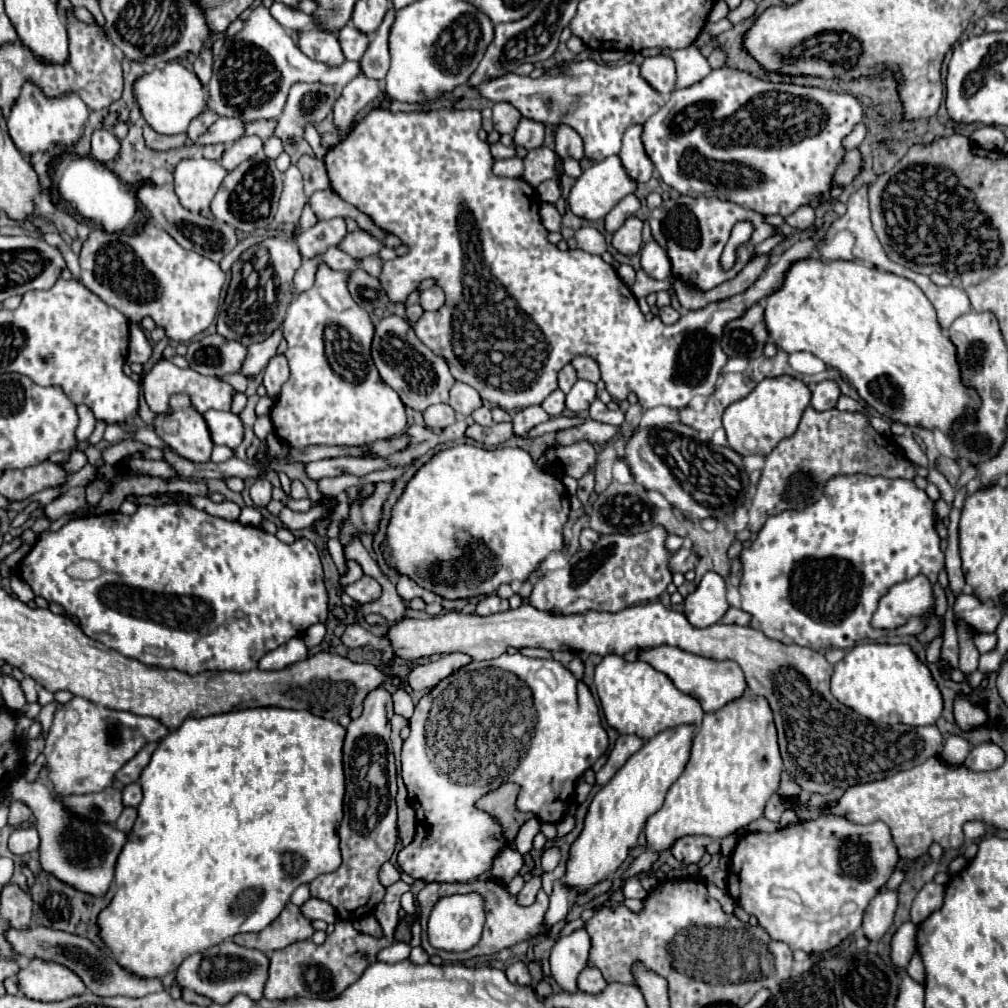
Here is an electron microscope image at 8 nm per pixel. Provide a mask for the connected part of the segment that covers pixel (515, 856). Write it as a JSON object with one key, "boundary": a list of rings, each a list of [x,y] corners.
{"boundary":[[[506,845],[506,849],[502,849],[502,853],[498,853],[498,857],[494,857],[494,865],[490,867],[492,879],[506,885],[506,883],[510,883],[512,877],[518,875],[522,865],[524,865],[522,855],[516,849],[512,849],[510,845]]]}

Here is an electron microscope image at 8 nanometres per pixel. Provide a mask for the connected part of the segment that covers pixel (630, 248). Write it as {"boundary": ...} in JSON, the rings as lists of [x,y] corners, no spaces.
{"boundary":[[[628,217],[626,223],[614,233],[612,245],[622,255],[636,255],[642,247],[642,221],[638,217]]]}

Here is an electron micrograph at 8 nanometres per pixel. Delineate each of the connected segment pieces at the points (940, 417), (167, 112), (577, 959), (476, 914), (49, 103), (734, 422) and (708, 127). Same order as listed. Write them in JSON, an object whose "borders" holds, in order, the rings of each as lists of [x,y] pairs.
{"borders":[[[[808,257],[808,259],[802,259],[802,261],[794,261],[788,271],[784,273],[784,281],[780,285],[780,289],[776,289],[774,293],[770,293],[770,297],[764,299],[766,301],[766,309],[764,309],[764,323],[766,323],[766,329],[768,329],[768,335],[770,339],[776,343],[778,349],[786,351],[786,353],[794,353],[794,351],[810,351],[812,355],[820,357],[826,365],[832,365],[836,367],[854,387],[856,391],[860,393],[860,397],[870,405],[874,407],[880,415],[884,417],[890,417],[890,419],[896,419],[904,425],[910,425],[910,427],[926,427],[926,429],[942,429],[944,433],[948,433],[952,421],[956,417],[962,417],[966,415],[968,411],[974,413],[974,409],[980,405],[976,393],[972,389],[966,389],[960,381],[960,367],[958,367],[958,361],[956,361],[956,347],[952,345],[952,341],[948,337],[944,337],[938,321],[936,321],[936,311],[934,307],[930,305],[930,301],[926,299],[926,295],[908,279],[904,277],[896,277],[892,273],[886,273],[886,271],[880,271],[880,269],[874,269],[874,267],[868,267],[864,263],[856,263],[854,259],[850,261],[824,261],[820,257]]],[[[170,61],[162,69],[154,69],[148,75],[142,75],[134,83],[134,95],[142,109],[142,117],[156,133],[186,133],[192,119],[196,119],[206,109],[206,89],[200,79],[180,61]]],[[[576,929],[556,941],[550,955],[552,977],[562,987],[562,991],[576,991],[576,977],[588,965],[590,935],[586,929]]],[[[478,893],[444,897],[432,909],[432,915],[428,921],[428,939],[430,939],[430,945],[436,949],[468,951],[480,941],[482,925],[484,925],[484,901]]],[[[26,81],[18,99],[12,105],[10,115],[8,115],[8,131],[10,131],[14,145],[24,155],[32,155],[36,151],[46,151],[50,147],[50,143],[74,145],[82,135],[82,127],[84,127],[88,115],[90,115],[90,109],[78,97],[78,93],[64,93],[60,97],[46,97],[44,91],[36,83]]],[[[790,375],[762,379],[744,399],[732,403],[724,411],[722,421],[730,447],[740,455],[768,455],[782,439],[790,437],[796,431],[804,409],[810,405],[810,399],[812,393],[800,379],[794,379]]],[[[722,67],[722,69],[714,69],[710,71],[710,75],[706,75],[700,83],[686,87],[686,89],[676,89],[670,99],[666,101],[666,105],[654,113],[642,127],[642,143],[646,145],[646,155],[650,157],[650,161],[654,161],[656,171],[660,173],[662,181],[666,185],[670,185],[672,189],[676,189],[680,195],[690,195],[690,197],[698,197],[698,195],[718,195],[722,199],[734,201],[746,209],[752,209],[756,213],[762,215],[782,215],[788,217],[792,215],[798,207],[806,205],[808,199],[812,199],[814,195],[820,195],[822,191],[830,191],[830,183],[832,183],[832,175],[836,171],[836,167],[840,165],[842,157],[844,157],[844,147],[842,147],[842,137],[846,137],[852,127],[856,123],[862,121],[862,107],[860,103],[846,93],[830,93],[824,89],[810,89],[810,87],[798,87],[798,85],[786,85],[786,83],[770,83],[770,81],[762,81],[762,79],[754,79],[752,75],[744,73],[744,71],[736,71],[730,67]]]]}

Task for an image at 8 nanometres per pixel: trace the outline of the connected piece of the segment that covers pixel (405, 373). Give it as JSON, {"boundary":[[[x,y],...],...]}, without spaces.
{"boundary":[[[398,315],[384,317],[374,331],[372,361],[386,385],[390,385],[410,409],[424,411],[434,403],[446,403],[448,391],[454,385],[454,377],[446,361],[434,355],[414,333],[410,323]]]}

